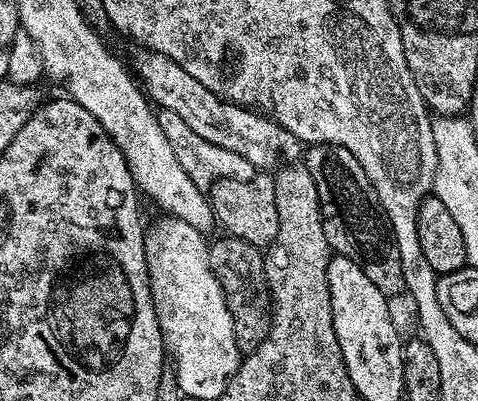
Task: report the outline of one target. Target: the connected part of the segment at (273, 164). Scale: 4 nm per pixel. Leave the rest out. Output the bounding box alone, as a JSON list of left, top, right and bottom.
[134,50,301,170]

